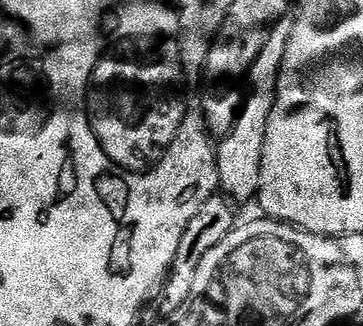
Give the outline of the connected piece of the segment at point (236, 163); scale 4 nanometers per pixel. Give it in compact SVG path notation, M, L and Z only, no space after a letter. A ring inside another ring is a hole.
M285 19L268 29L266 47L258 51L258 59L250 67L246 78L246 92L234 127L219 142L216 151L219 192L233 202L248 201L260 192L260 168L262 151L266 143L266 127L270 123L270 111L274 111L278 75L282 71L282 59L286 55L286 43L290 43L292 21Z

